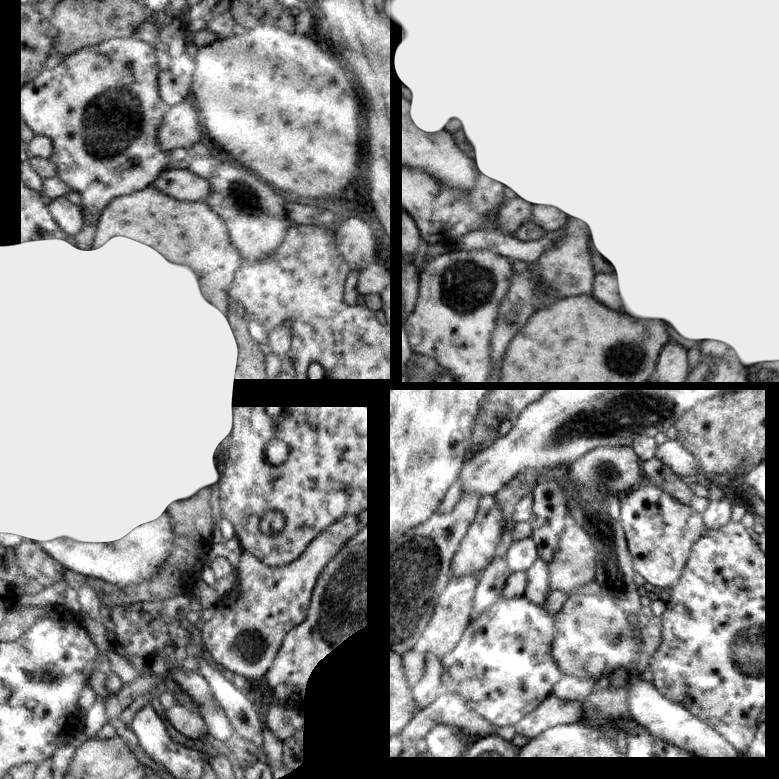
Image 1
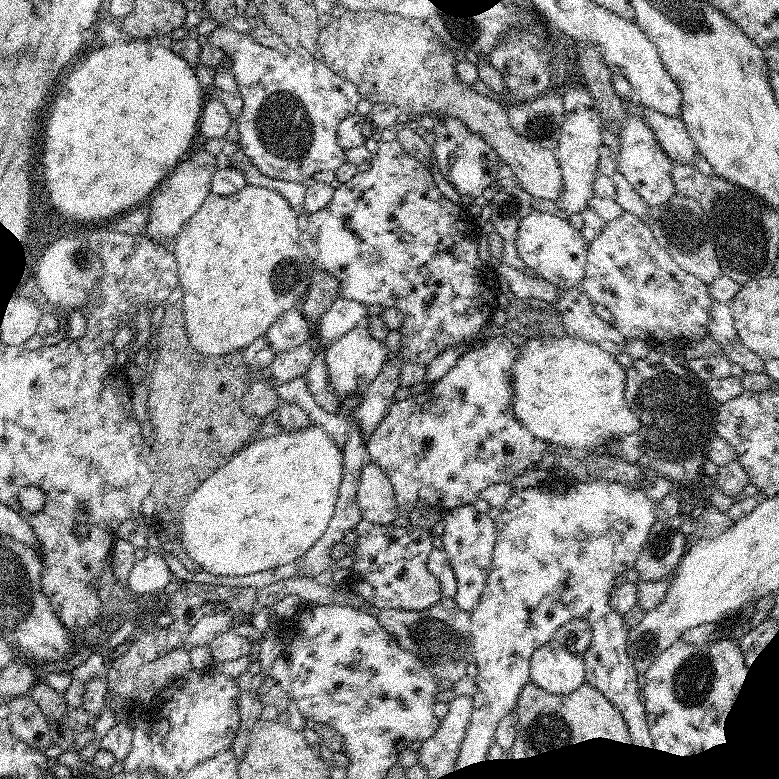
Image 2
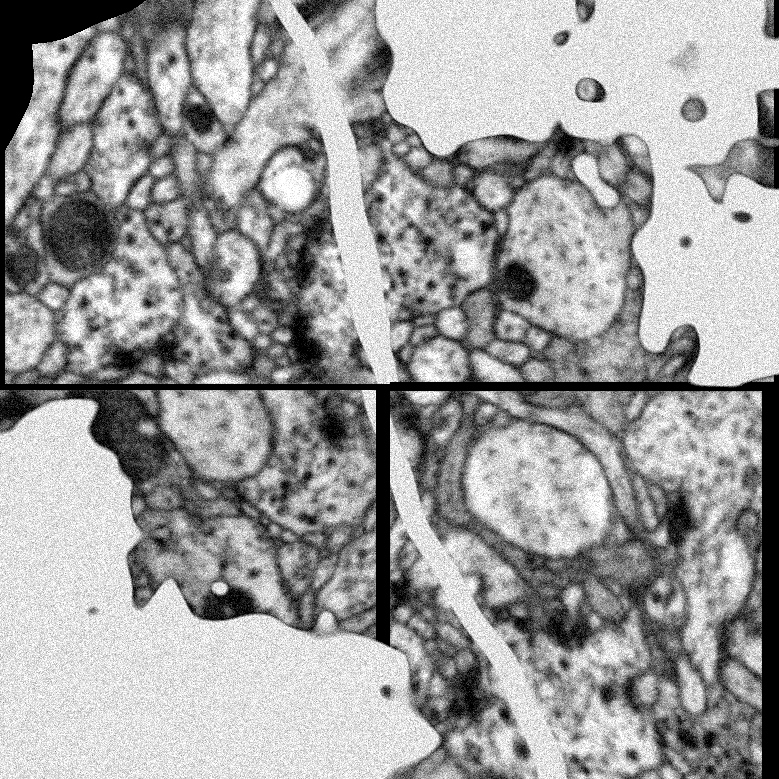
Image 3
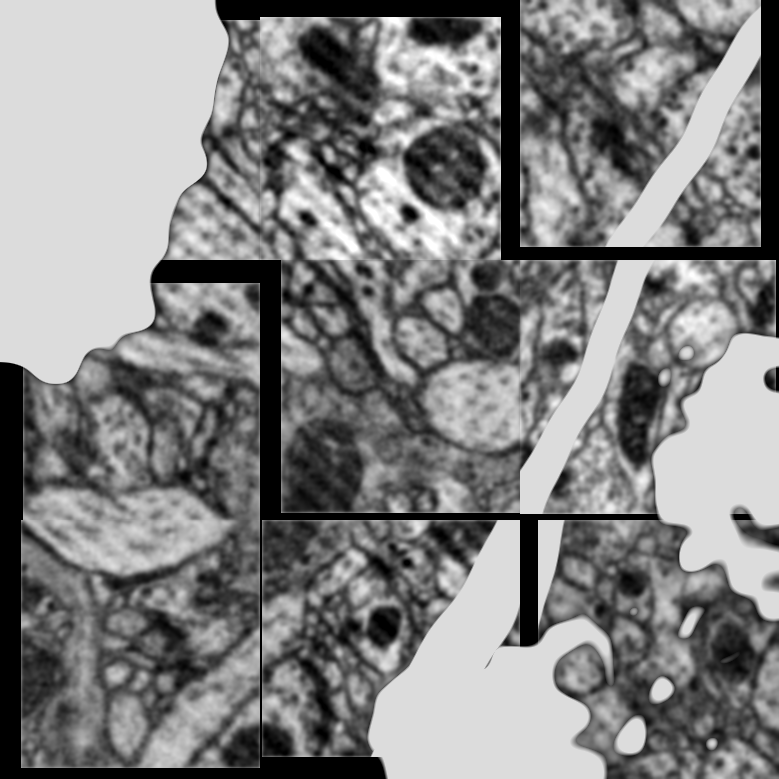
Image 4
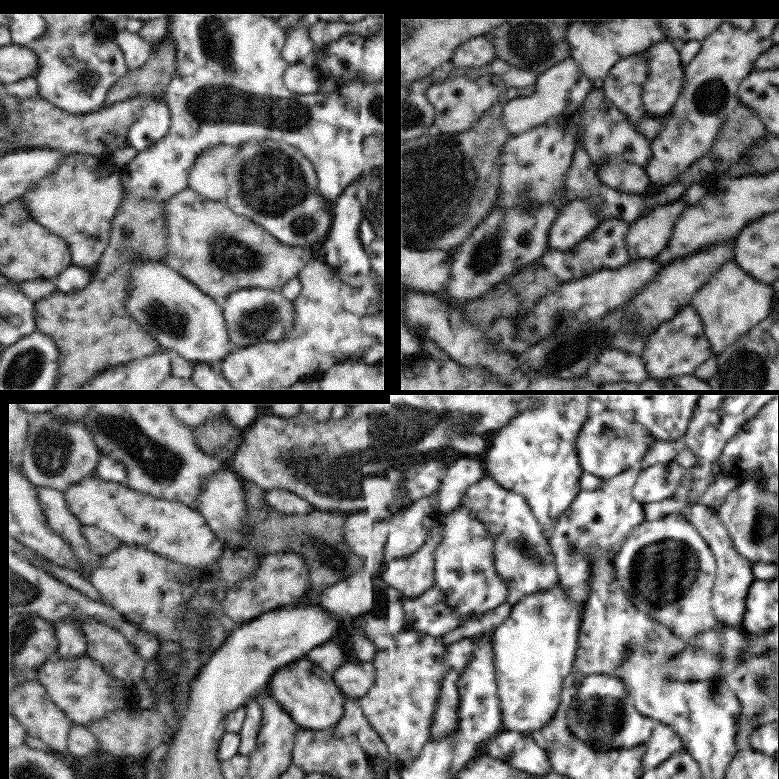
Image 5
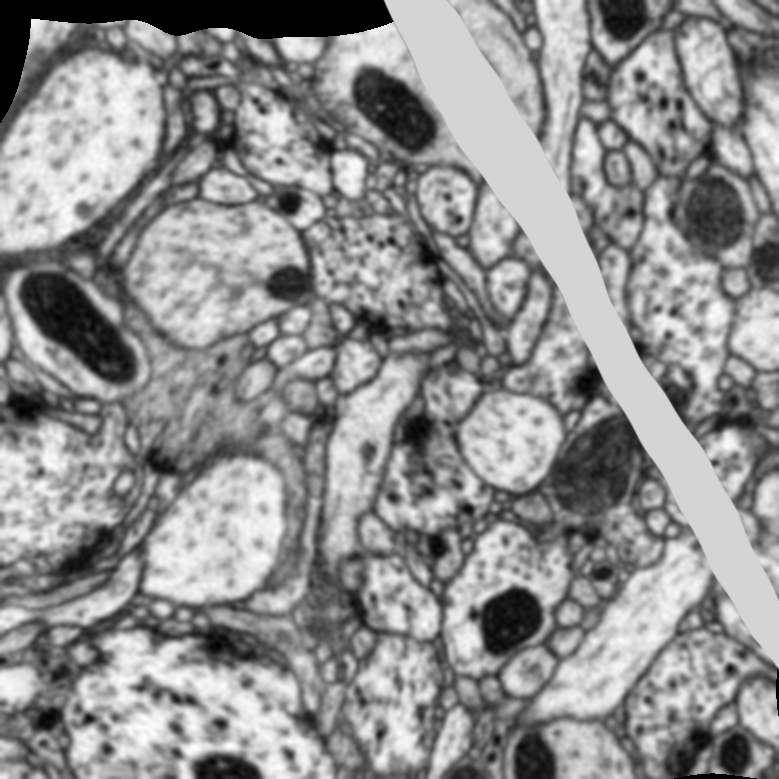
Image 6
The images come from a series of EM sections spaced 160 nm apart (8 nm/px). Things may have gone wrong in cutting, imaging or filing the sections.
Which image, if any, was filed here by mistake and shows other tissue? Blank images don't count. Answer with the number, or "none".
5

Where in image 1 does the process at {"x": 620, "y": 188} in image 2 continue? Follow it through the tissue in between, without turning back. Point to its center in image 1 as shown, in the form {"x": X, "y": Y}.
{"x": 489, "y": 589}

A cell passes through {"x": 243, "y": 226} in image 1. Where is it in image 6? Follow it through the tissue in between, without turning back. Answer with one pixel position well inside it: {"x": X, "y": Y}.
{"x": 197, "y": 163}

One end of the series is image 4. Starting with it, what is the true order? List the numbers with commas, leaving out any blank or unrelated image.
4, 6, 3, 2, 1

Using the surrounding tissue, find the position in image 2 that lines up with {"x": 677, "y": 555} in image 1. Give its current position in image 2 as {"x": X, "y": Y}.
{"x": 450, "y": 169}

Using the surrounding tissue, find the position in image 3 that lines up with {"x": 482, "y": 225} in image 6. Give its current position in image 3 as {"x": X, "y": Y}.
{"x": 257, "y": 195}

